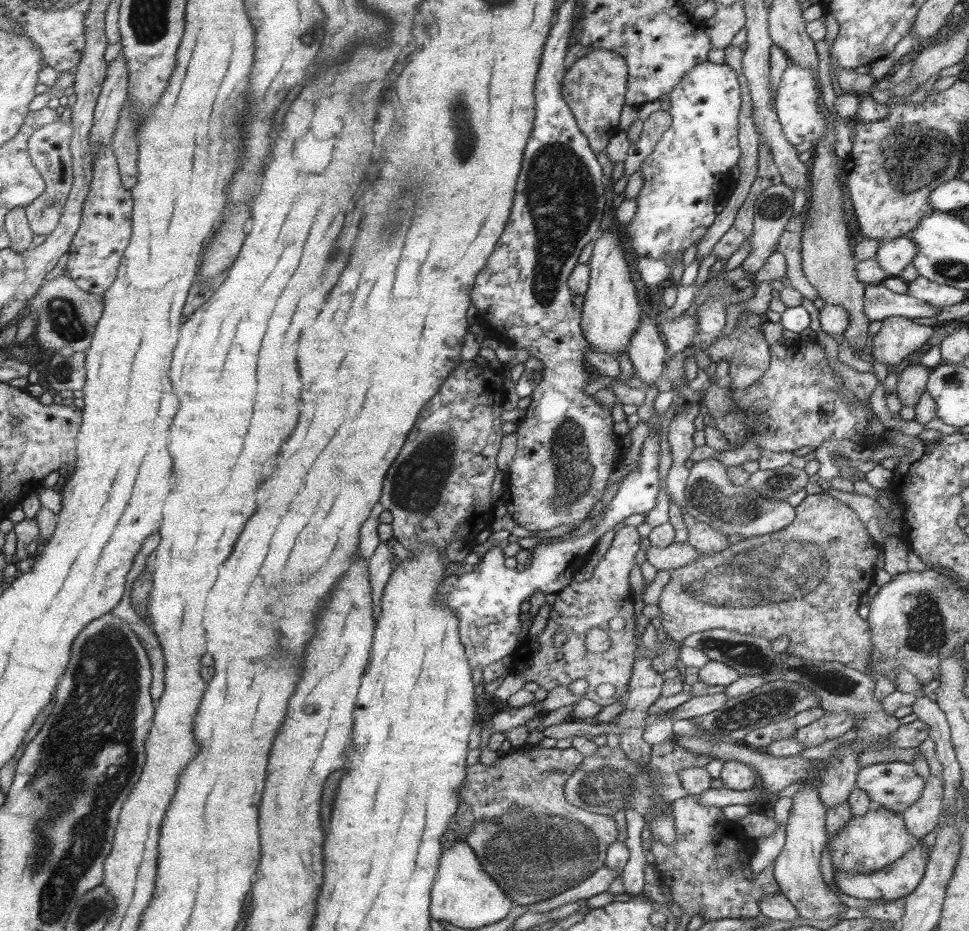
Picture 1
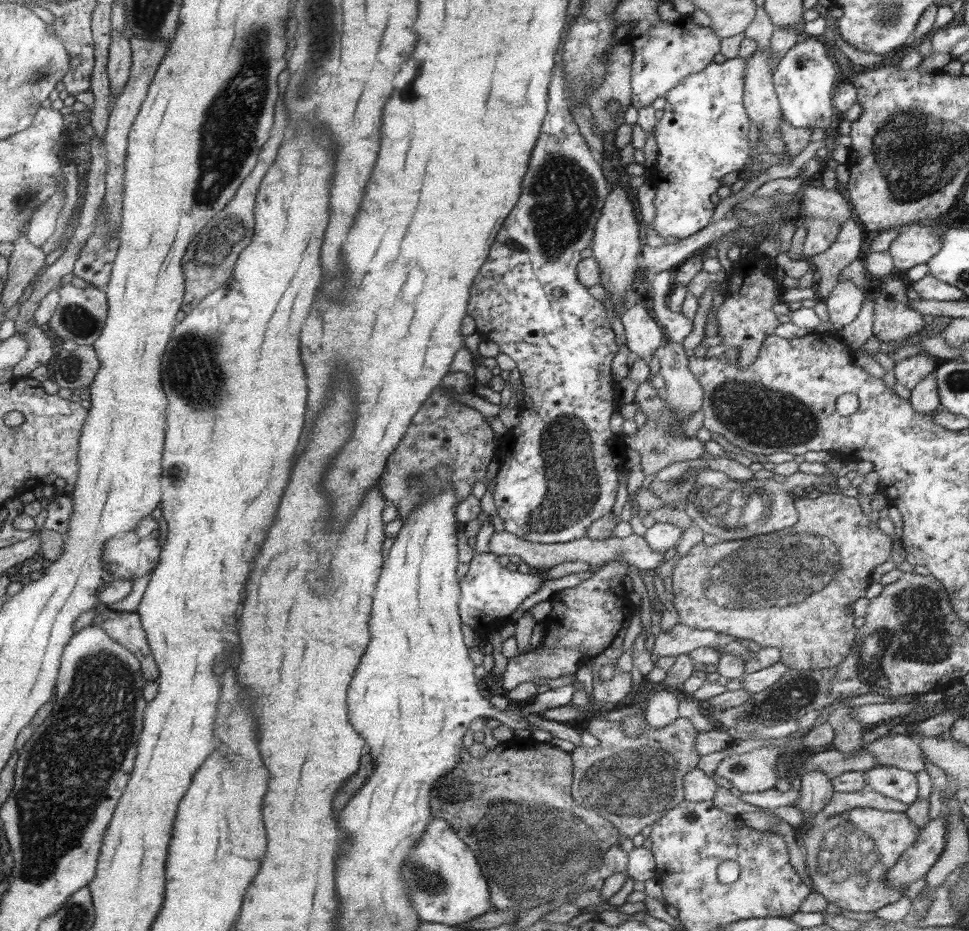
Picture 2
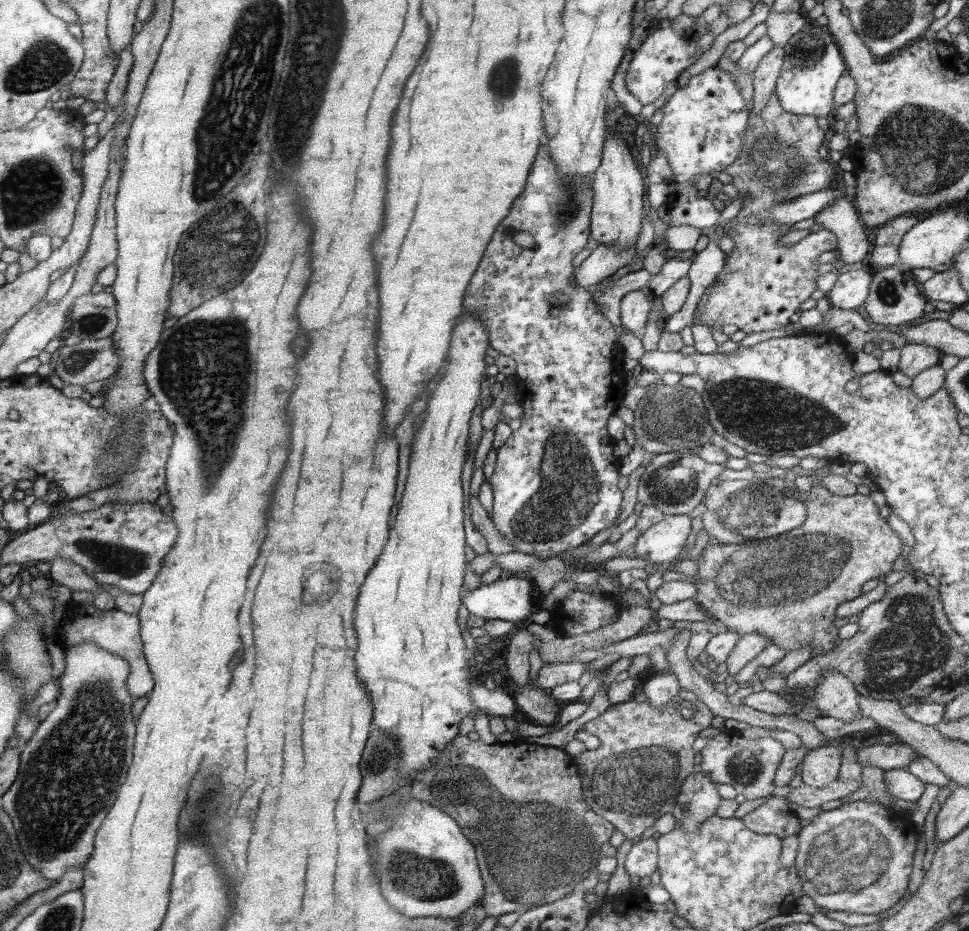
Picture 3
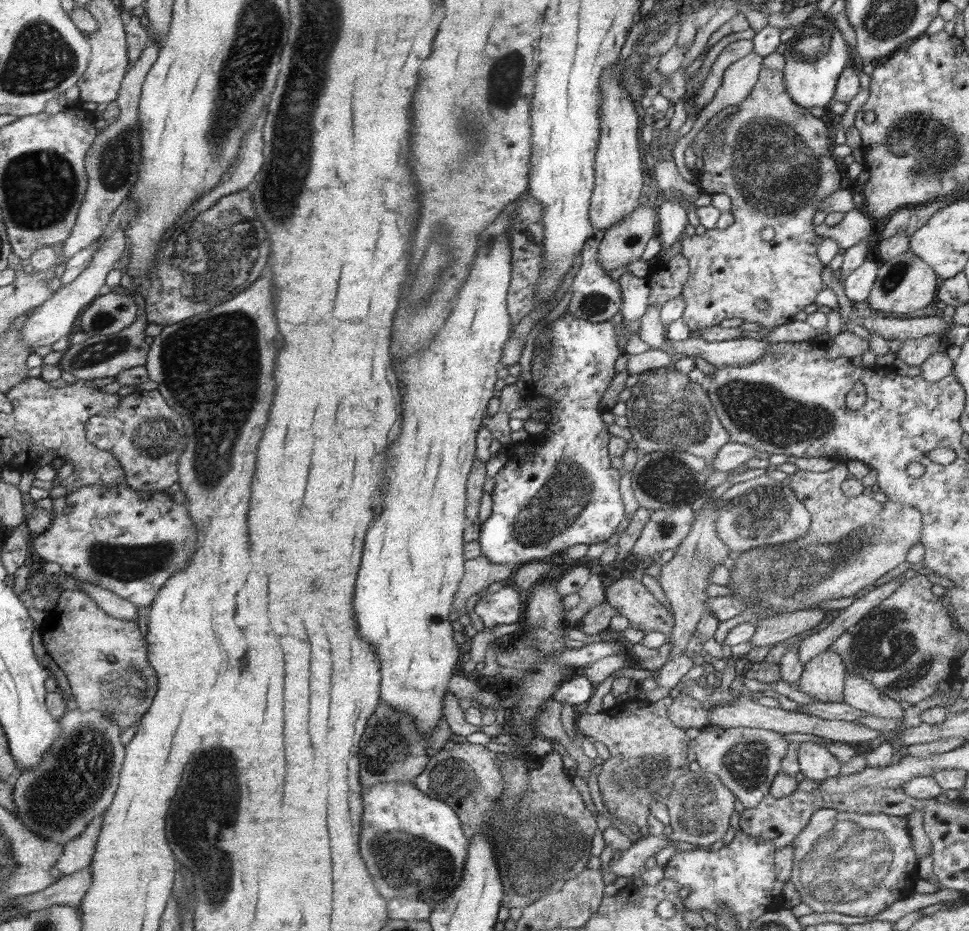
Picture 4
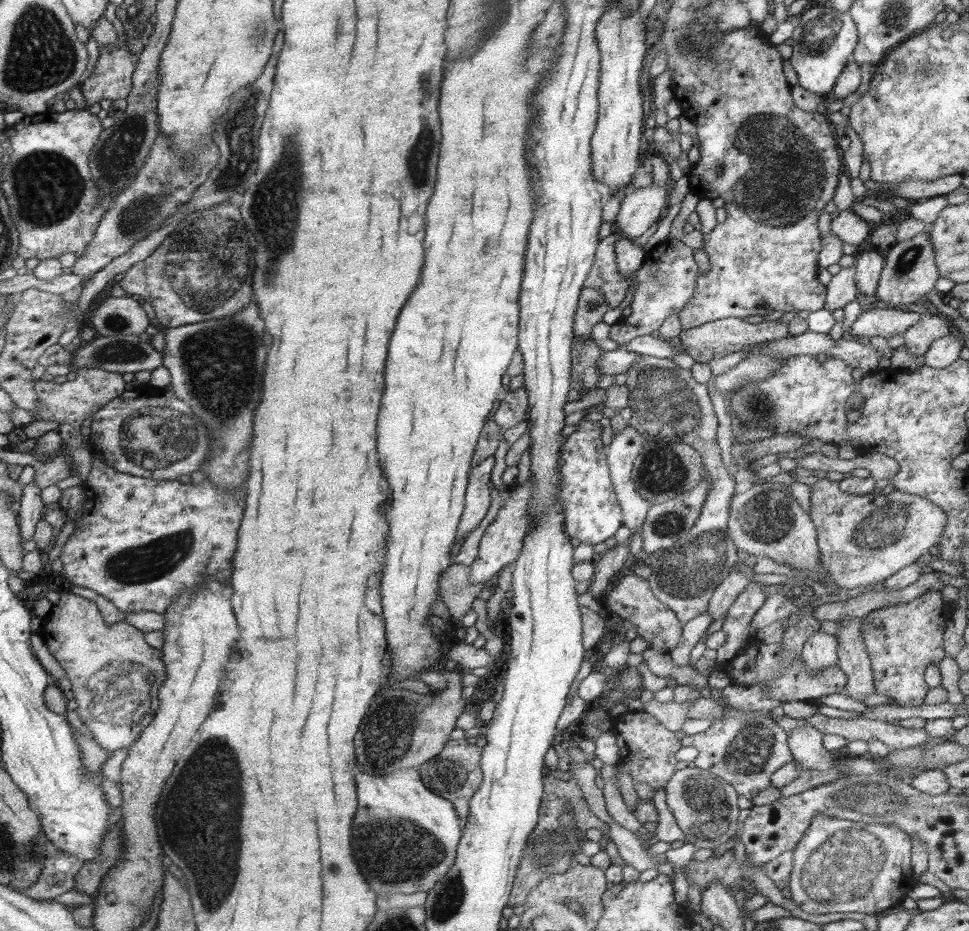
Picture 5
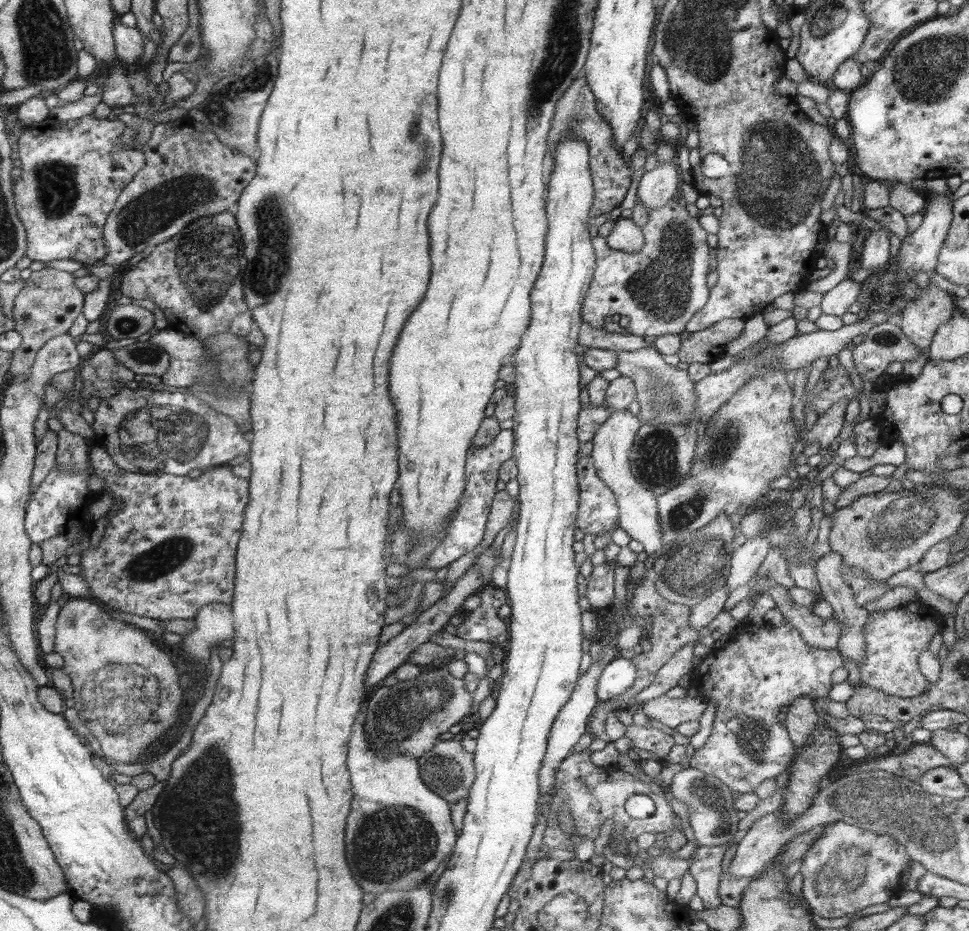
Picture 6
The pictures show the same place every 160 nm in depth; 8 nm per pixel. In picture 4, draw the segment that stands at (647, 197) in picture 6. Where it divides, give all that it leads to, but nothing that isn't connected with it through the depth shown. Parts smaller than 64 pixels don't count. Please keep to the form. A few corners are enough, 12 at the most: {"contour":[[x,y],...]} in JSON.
{"contour":[[653,198],[604,233],[606,272],[640,261],[657,233]]}

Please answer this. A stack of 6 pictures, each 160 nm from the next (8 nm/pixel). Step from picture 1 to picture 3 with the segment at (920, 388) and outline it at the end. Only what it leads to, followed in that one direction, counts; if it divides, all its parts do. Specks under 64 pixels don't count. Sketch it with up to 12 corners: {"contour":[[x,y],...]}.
{"contour":[[906,343],[899,370],[912,379],[940,363],[932,346]]}

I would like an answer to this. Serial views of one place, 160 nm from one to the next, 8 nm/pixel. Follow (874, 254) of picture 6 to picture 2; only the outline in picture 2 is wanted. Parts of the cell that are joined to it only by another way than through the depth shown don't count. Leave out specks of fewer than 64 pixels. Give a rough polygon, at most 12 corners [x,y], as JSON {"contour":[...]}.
{"contour":[[838,282],[824,302],[837,330],[858,316],[868,293]]}

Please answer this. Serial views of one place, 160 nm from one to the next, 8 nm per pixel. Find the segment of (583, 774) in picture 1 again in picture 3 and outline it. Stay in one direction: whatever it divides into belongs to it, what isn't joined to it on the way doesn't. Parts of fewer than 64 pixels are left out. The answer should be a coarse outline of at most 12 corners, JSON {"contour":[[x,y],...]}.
{"contour":[[672,702],[582,730],[592,810],[627,840],[671,812],[702,728]]}

